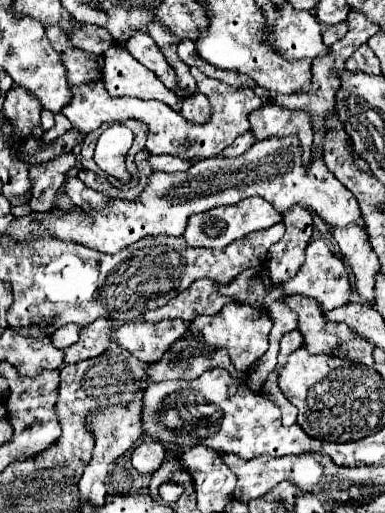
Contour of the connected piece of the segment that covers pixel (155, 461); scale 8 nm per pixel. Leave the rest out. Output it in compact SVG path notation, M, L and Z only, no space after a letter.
M148 440L148 442L142 442L140 446L136 446L136 450L132 452L132 464L138 472L152 474L160 468L164 456L166 456L164 446L156 440Z

